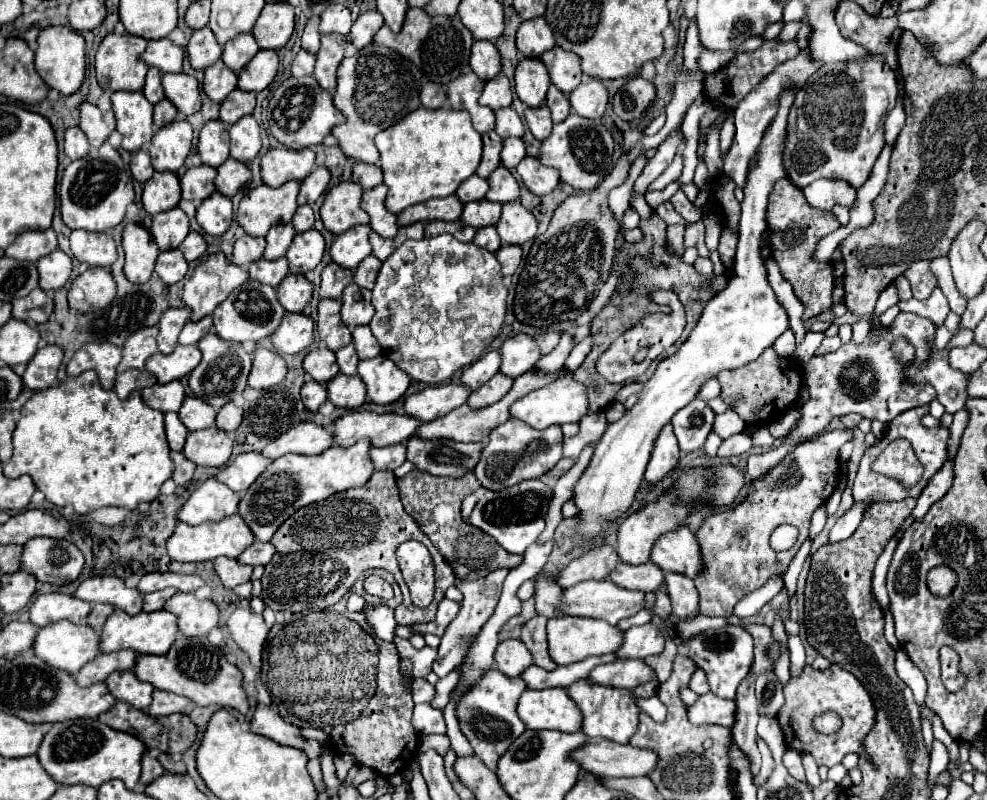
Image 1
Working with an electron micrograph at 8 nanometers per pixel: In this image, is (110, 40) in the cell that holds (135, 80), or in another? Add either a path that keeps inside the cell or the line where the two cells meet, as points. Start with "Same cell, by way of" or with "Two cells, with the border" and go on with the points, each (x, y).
Same cell, by way of (120, 80), (120, 45)

